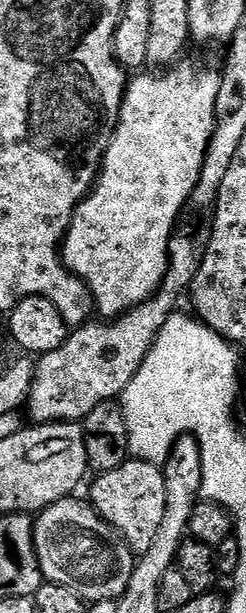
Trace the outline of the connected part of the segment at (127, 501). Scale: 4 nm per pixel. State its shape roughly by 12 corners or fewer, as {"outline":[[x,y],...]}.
{"outline":[[161,467],[95,475],[89,503],[135,553],[164,522]]}

